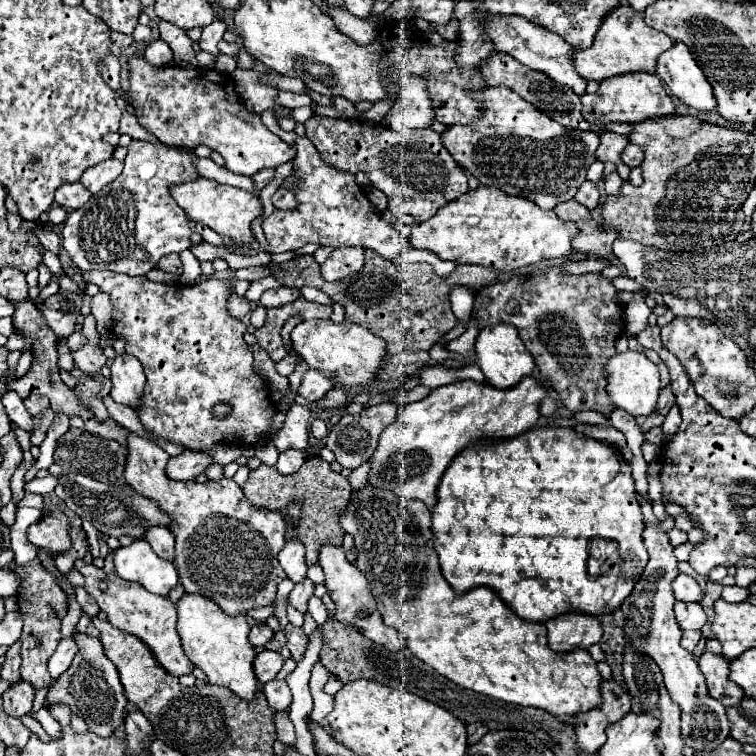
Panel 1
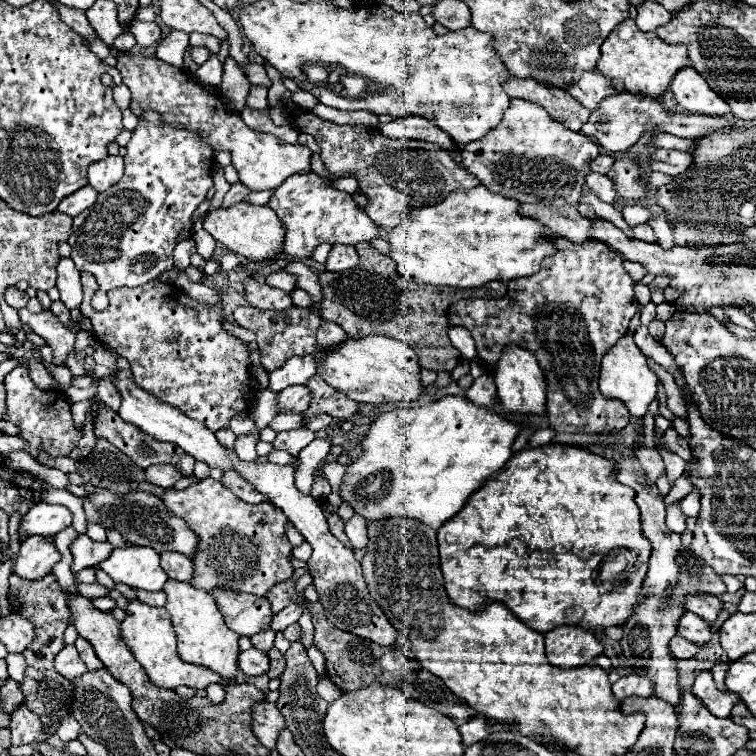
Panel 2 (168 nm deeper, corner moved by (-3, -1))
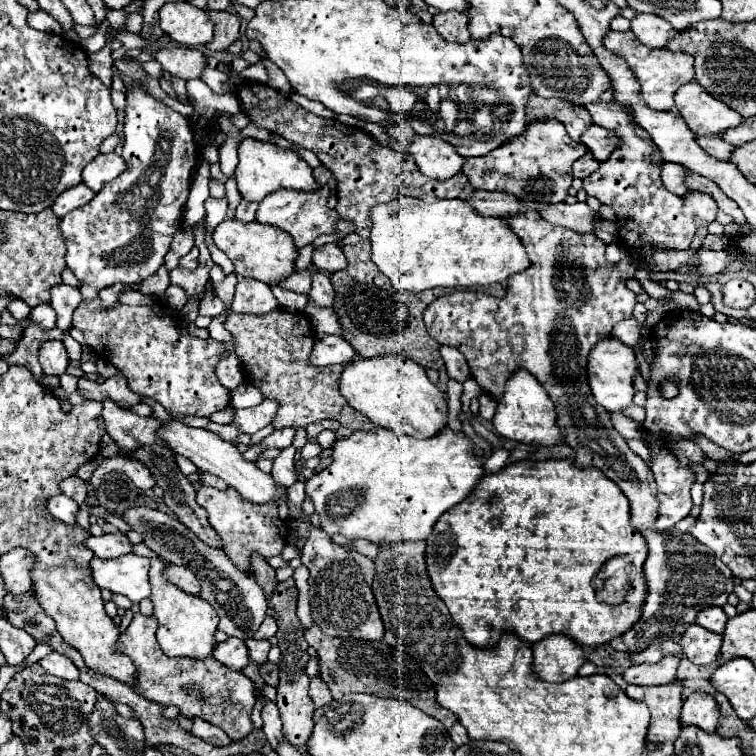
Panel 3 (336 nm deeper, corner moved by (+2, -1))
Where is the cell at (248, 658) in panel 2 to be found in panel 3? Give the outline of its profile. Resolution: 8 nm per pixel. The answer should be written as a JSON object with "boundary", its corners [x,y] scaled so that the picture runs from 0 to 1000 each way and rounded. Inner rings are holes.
{"boundary":[[[300,844],[298,849],[290,849],[282,860],[282,870],[306,886],[321,886],[321,881],[329,878],[327,854],[316,844]]]}

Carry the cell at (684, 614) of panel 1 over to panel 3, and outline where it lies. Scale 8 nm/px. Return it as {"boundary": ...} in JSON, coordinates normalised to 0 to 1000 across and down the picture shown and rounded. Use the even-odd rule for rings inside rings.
{"boundary":[[[922,825],[911,828],[898,847],[906,868],[922,881],[943,878],[954,865],[954,849],[956,849],[954,839],[943,839]]]}

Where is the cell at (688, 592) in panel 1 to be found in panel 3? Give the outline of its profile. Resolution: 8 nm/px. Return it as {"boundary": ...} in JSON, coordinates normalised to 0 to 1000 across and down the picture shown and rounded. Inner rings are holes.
{"boundary":[[[948,802],[933,804],[933,807],[927,807],[922,812],[922,825],[930,828],[930,831],[935,831],[935,833],[940,833],[940,836],[946,836],[946,839],[956,839],[962,820],[964,817],[956,810],[956,804],[948,804]]]}

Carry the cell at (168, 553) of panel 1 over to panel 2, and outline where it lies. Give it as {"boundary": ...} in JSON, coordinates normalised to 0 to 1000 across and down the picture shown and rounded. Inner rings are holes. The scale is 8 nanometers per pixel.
{"boundary":[[[214,730],[214,751],[228,767],[238,770],[251,770],[254,765],[254,741],[249,735],[241,735],[238,730]]]}

